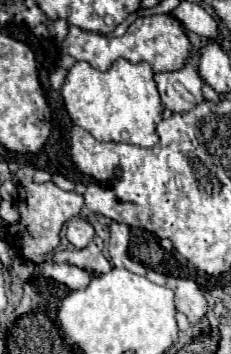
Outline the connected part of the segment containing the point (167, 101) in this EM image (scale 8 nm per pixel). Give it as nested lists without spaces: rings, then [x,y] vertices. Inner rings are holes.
[[[186,64],[178,72],[156,74],[154,80],[164,106],[172,112],[190,112],[196,104],[204,100],[202,80],[190,64]]]

